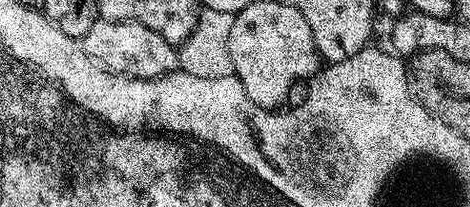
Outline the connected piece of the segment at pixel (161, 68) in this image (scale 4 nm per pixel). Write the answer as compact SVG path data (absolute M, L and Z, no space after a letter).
M99 17L81 38L82 50L93 62L124 78L163 78L178 70L179 47L164 40L160 32L144 28L138 22L117 22Z

